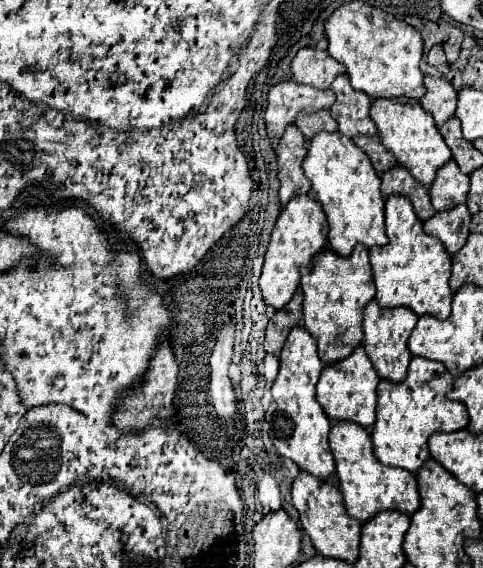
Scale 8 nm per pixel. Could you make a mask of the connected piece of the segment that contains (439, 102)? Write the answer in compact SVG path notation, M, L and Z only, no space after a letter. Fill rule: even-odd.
M425 76L427 94L421 98L423 110L431 112L437 126L443 126L449 118L455 116L457 106L457 90L447 78L431 78Z

